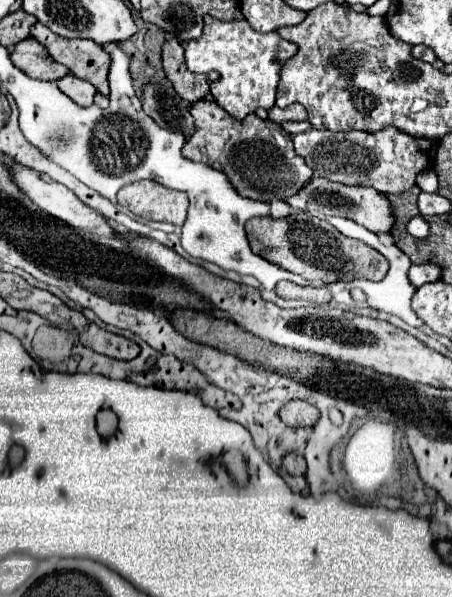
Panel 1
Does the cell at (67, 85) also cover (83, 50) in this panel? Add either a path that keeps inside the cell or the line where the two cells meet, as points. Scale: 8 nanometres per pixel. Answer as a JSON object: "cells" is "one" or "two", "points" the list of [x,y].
{"cells":"two","points":[[70,73],[90,82],[96,88],[97,93]]}

